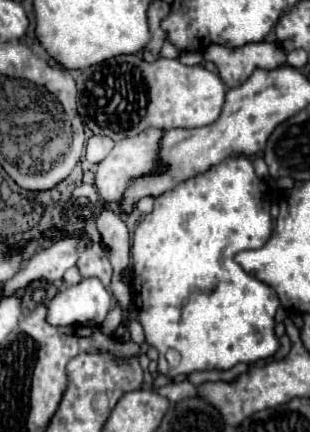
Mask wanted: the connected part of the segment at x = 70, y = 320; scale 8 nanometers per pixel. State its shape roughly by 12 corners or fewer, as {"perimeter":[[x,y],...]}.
{"perimeter":[[87,277],[49,301],[51,325],[101,325],[113,295]]}

